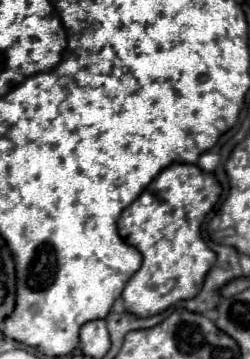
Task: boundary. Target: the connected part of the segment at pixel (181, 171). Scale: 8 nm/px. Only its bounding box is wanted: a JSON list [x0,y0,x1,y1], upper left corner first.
[118,163,222,317]

